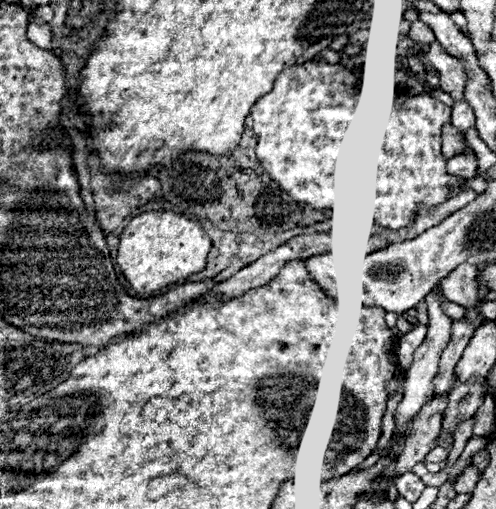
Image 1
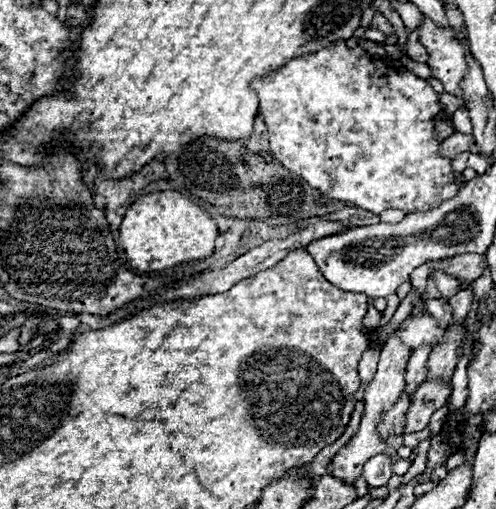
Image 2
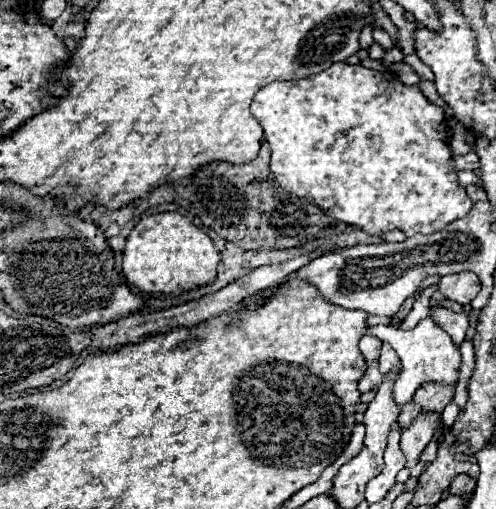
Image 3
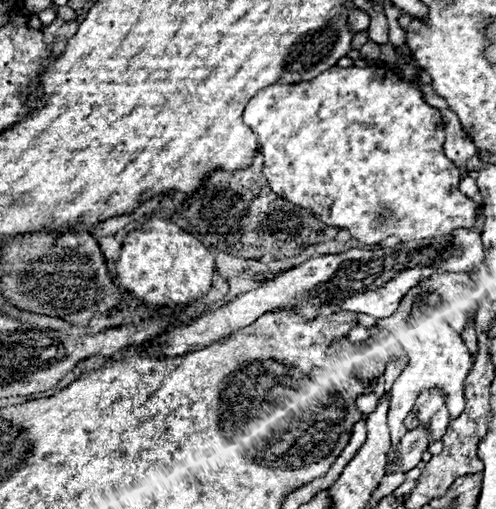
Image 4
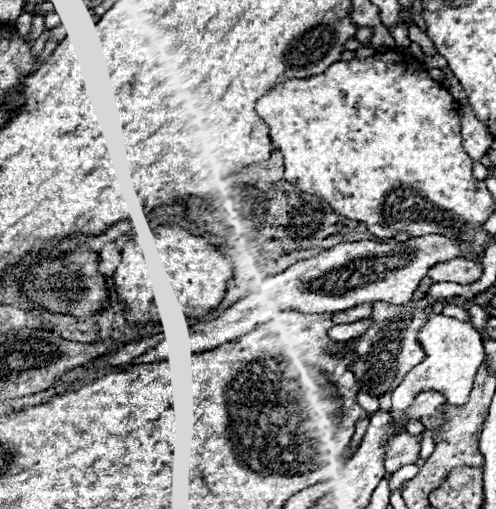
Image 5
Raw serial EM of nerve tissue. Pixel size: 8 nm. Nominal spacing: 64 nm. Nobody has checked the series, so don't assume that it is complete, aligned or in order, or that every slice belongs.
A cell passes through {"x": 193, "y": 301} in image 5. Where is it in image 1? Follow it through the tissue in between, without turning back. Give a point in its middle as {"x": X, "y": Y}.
{"x": 157, "y": 248}

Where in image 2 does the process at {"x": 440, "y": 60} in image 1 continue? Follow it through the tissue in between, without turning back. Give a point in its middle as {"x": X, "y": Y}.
{"x": 447, "y": 62}

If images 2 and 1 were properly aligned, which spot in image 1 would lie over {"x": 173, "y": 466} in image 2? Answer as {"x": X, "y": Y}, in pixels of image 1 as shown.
{"x": 181, "y": 488}

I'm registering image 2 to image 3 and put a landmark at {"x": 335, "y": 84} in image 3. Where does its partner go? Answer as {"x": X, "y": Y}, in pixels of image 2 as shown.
{"x": 331, "y": 65}

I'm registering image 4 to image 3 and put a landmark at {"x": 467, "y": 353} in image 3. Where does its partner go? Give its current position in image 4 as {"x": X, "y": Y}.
{"x": 471, "y": 350}

